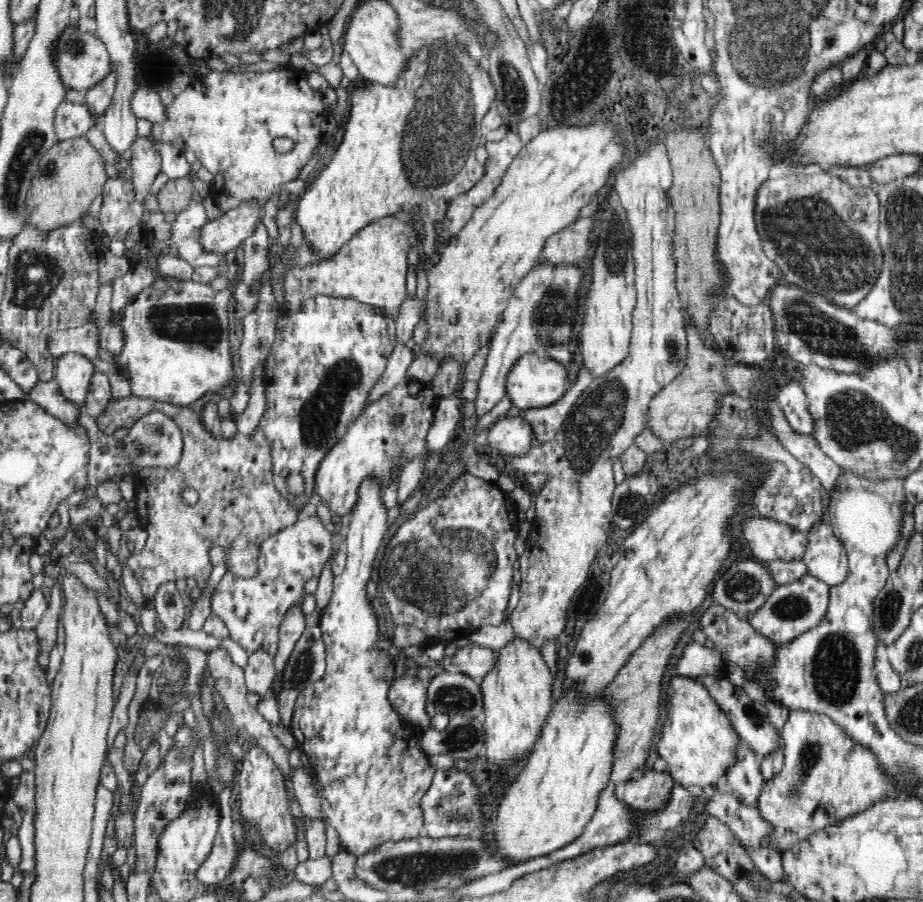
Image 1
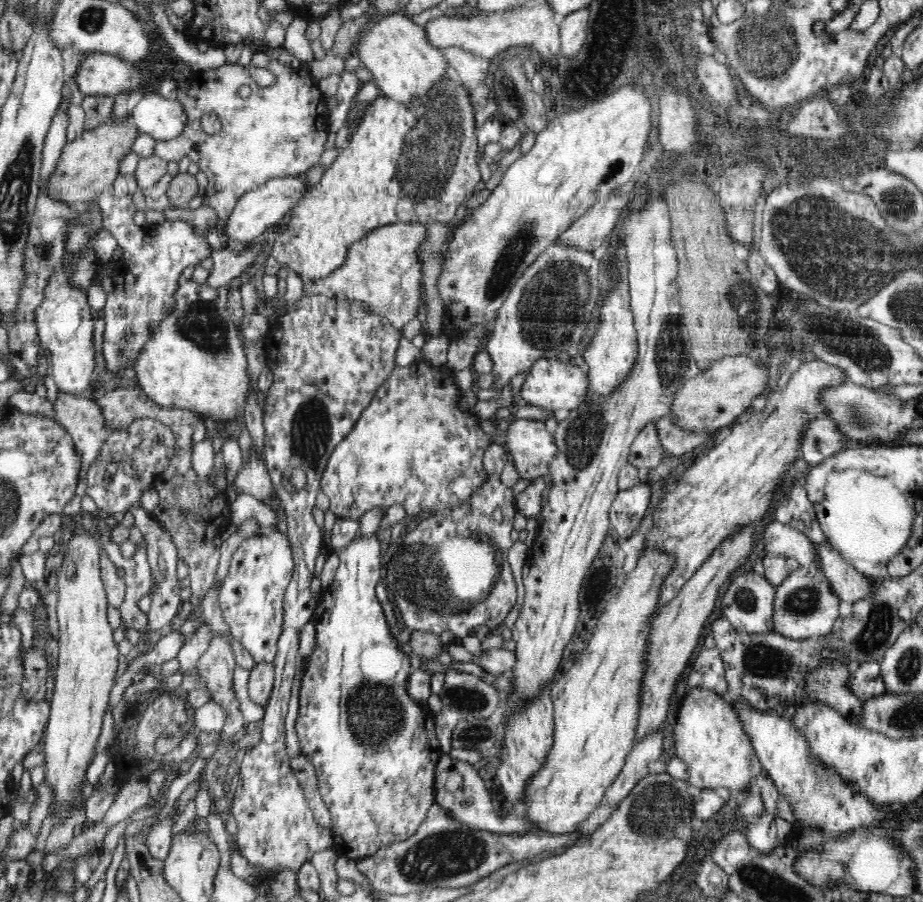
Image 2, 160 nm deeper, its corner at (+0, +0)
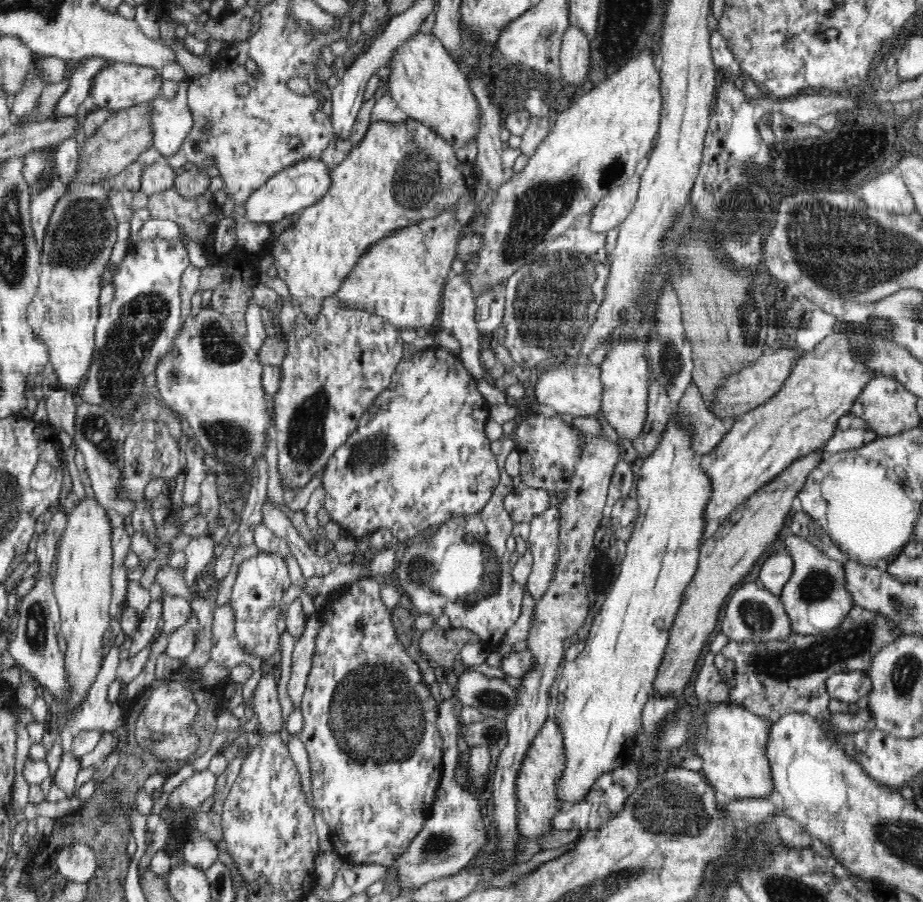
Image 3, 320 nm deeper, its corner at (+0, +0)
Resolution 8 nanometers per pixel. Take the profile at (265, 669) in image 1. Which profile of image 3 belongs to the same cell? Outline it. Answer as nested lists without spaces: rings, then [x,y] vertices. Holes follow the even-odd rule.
[[[275,667],[264,669],[262,678],[259,680],[253,693],[253,712],[258,716],[258,731],[262,728],[271,732],[282,730],[282,708],[278,702],[276,686],[278,673]]]

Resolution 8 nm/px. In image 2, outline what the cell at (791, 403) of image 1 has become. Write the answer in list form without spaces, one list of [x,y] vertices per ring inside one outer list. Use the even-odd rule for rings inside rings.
[[[812,418],[800,438],[800,446],[799,450],[806,464],[820,465],[844,448],[850,448],[852,444],[835,430],[830,418]]]

